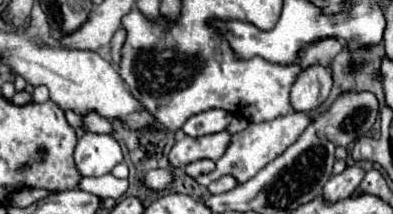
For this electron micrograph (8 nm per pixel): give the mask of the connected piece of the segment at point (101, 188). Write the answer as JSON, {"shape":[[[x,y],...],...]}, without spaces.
{"shape":[[[105,174],[101,178],[83,178],[79,182],[79,188],[85,190],[85,192],[91,192],[91,194],[97,194],[101,198],[121,198],[127,190],[127,180],[119,180],[111,174]]]}

